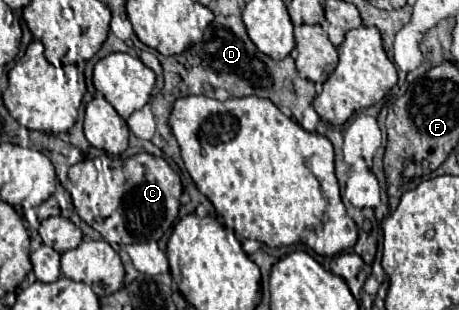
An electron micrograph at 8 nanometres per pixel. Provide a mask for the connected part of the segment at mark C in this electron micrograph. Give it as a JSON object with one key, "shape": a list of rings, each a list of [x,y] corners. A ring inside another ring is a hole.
{"shape":[[[138,153],[126,159],[84,159],[68,169],[68,179],[72,183],[70,193],[76,213],[108,243],[132,245],[160,241],[178,217],[182,183],[178,173],[162,157]]]}

